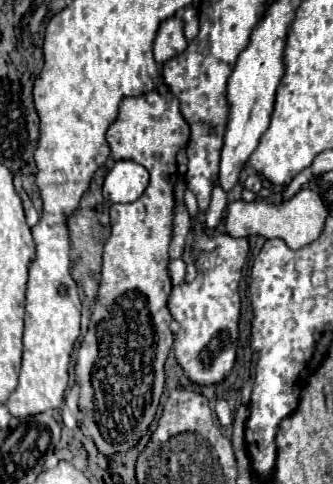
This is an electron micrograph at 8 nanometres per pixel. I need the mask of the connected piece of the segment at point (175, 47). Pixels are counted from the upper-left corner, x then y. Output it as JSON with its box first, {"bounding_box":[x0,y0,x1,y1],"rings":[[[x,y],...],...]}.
{"bounding_box":[153,16,187,66],"rings":[[[179,16],[163,20],[157,30],[157,38],[153,42],[155,62],[161,66],[169,58],[181,54],[185,48],[187,48],[187,40],[183,36],[183,20]]]}

